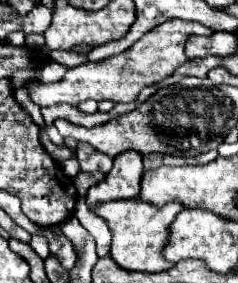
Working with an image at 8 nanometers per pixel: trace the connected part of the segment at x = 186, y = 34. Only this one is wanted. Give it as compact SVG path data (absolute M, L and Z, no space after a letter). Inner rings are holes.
M171 19L165 21L163 25L155 27L151 33L143 35L137 43L133 43L129 49L123 53L103 59L99 63L83 63L79 67L69 69L67 77L59 83L29 83L29 93L35 103L41 107L53 105L53 103L69 103L69 105L79 105L85 99L111 99L115 103L131 103L137 99L139 91L147 85L153 85L165 77L169 77L179 65L187 61L185 55L185 43L191 35L209 35L213 33L205 25L199 23L187 23L181 19Z

